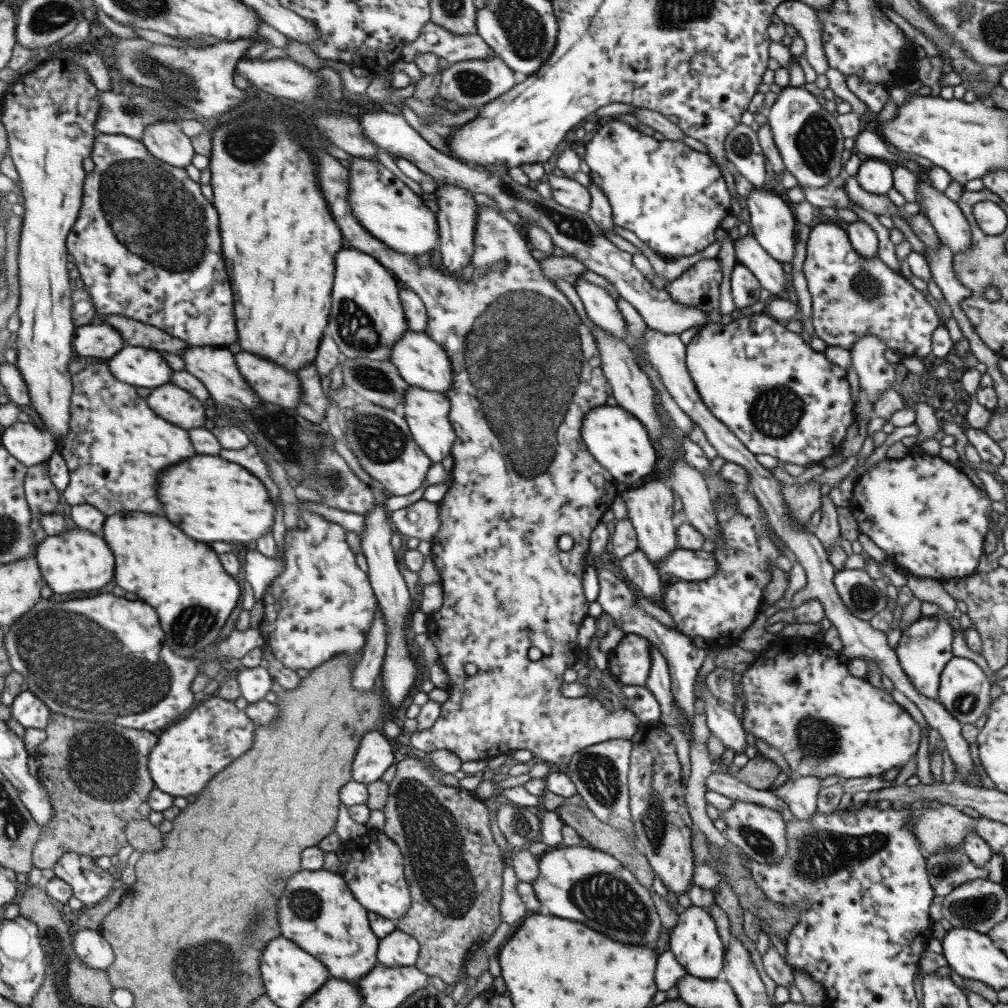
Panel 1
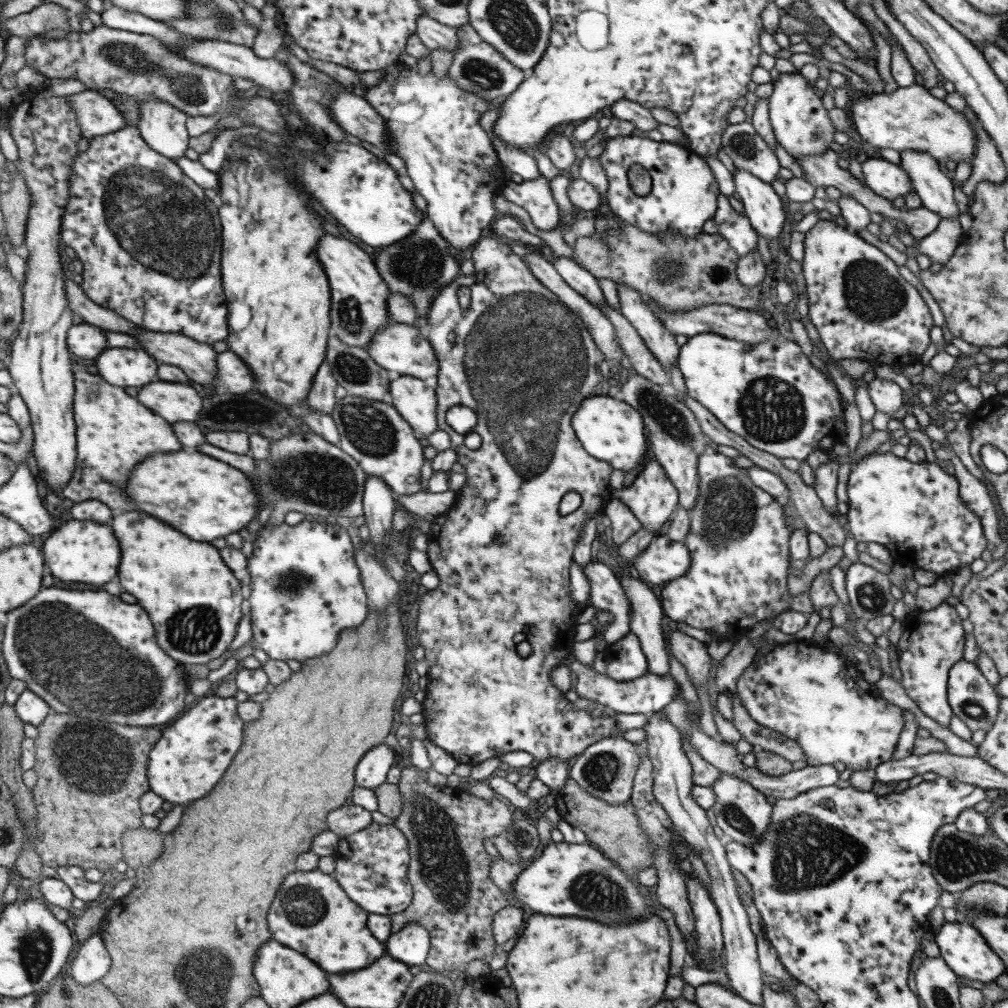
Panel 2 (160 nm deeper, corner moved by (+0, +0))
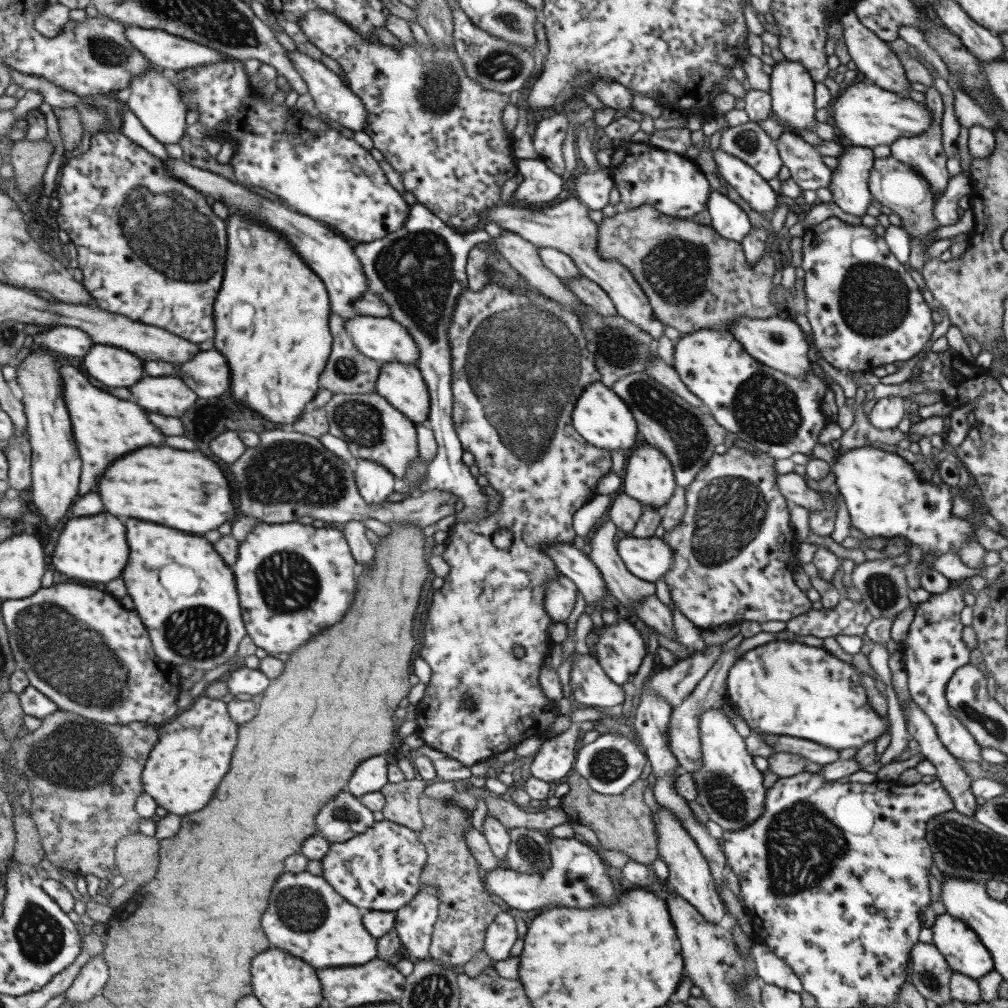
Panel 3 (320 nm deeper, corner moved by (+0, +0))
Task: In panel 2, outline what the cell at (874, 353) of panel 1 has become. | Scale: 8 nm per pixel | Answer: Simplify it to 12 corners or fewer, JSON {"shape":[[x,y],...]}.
{"shape":[[892,381],[866,383],[877,412],[901,410],[903,391]]}

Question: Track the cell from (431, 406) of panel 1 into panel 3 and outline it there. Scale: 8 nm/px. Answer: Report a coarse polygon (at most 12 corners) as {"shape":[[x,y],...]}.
{"shape":[[378,364],[375,392],[412,423],[428,417],[418,368]]}

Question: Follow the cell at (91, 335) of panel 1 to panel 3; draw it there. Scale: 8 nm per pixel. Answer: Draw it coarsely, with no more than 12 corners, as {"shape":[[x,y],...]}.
{"shape":[[74,326],[33,335],[30,344],[81,357],[93,346]]}

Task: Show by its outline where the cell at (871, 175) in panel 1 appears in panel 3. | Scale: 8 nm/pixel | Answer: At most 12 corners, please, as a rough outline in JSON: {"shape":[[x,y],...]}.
{"shape":[[891,155],[874,158],[868,189],[908,238],[938,228],[926,179]]}

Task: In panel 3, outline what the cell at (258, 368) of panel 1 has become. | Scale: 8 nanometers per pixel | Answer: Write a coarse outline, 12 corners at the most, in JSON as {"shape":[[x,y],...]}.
{"shape":[[197,351],[177,376],[199,398],[230,385],[220,352]]}

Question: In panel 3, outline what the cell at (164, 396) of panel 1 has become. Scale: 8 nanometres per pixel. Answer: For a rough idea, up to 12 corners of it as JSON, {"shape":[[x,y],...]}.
{"shape":[[147,376],[128,388],[139,406],[181,416],[197,400],[179,377]]}

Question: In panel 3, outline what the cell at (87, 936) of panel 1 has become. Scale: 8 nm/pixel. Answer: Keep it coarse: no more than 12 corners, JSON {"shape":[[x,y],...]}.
{"shape":[[101,954],[77,973],[64,1002],[85,1002],[100,994],[108,979]]}

